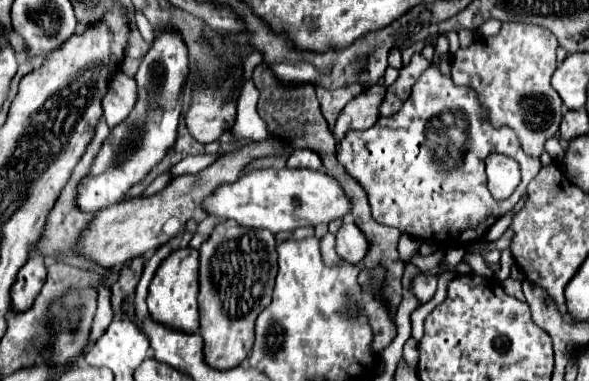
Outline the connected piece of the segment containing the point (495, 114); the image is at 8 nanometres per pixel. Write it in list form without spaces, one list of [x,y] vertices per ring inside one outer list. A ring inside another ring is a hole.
[[[503,23],[495,37],[477,39],[451,55],[453,83],[473,89],[491,127],[511,127],[517,133],[523,151],[533,157],[541,157],[545,141],[559,133],[563,119],[563,101],[549,81],[557,69],[557,47],[557,37],[545,27]]]

